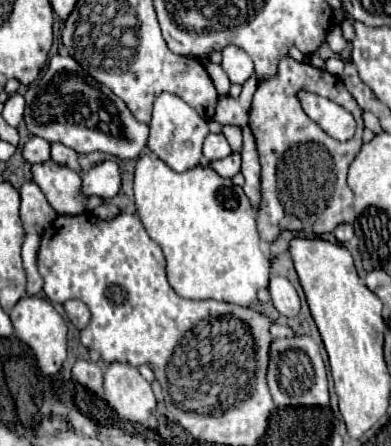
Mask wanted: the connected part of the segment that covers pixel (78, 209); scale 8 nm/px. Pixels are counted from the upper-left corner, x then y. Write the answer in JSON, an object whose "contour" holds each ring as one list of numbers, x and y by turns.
{"contour":[[52,160,32,166,32,180,40,186,46,200,58,214,82,214,86,198,80,198,80,174,54,164]]}

